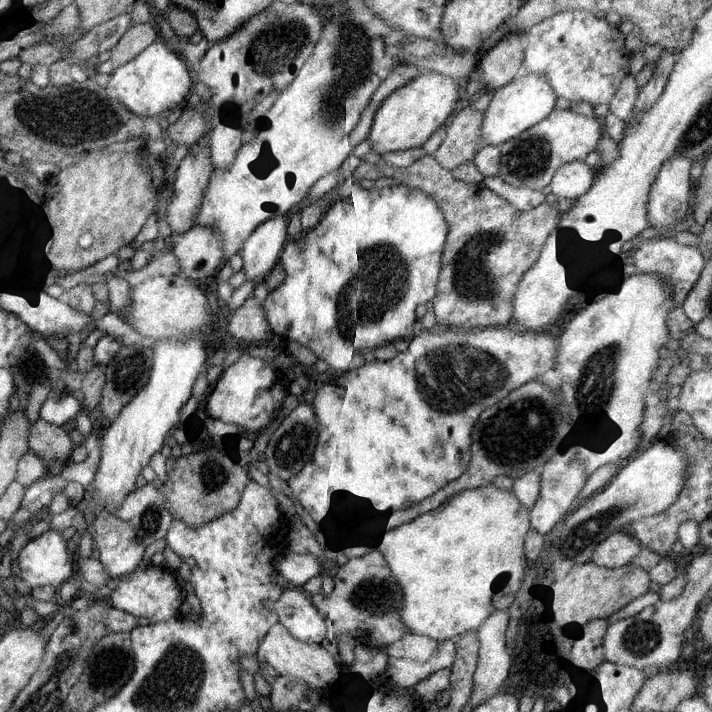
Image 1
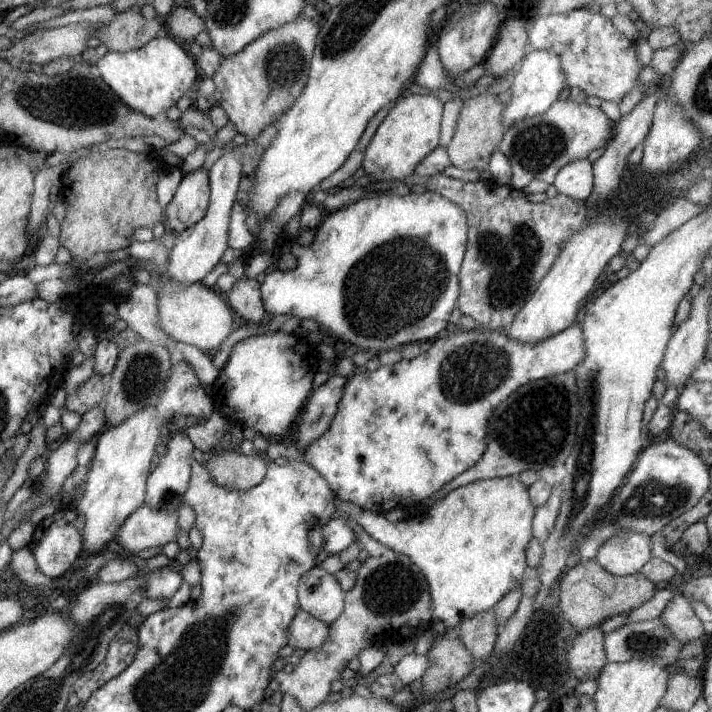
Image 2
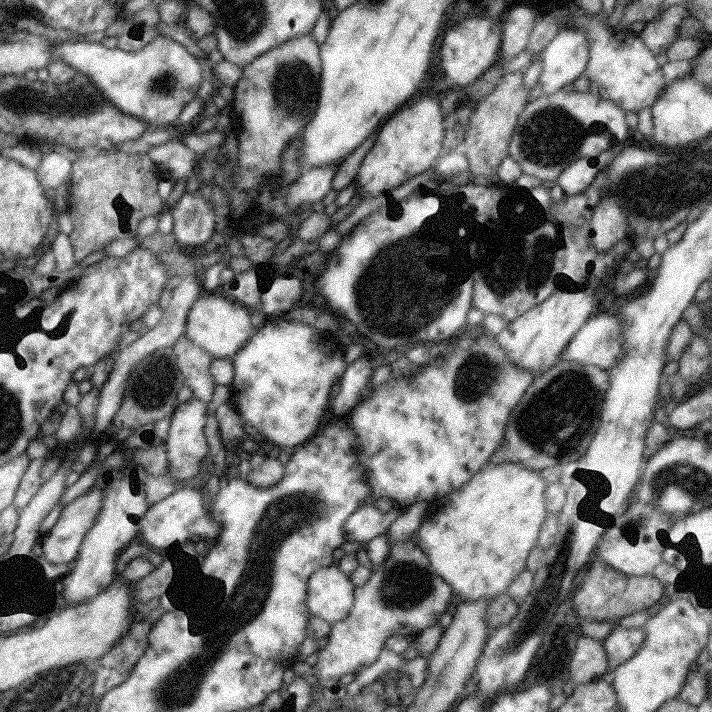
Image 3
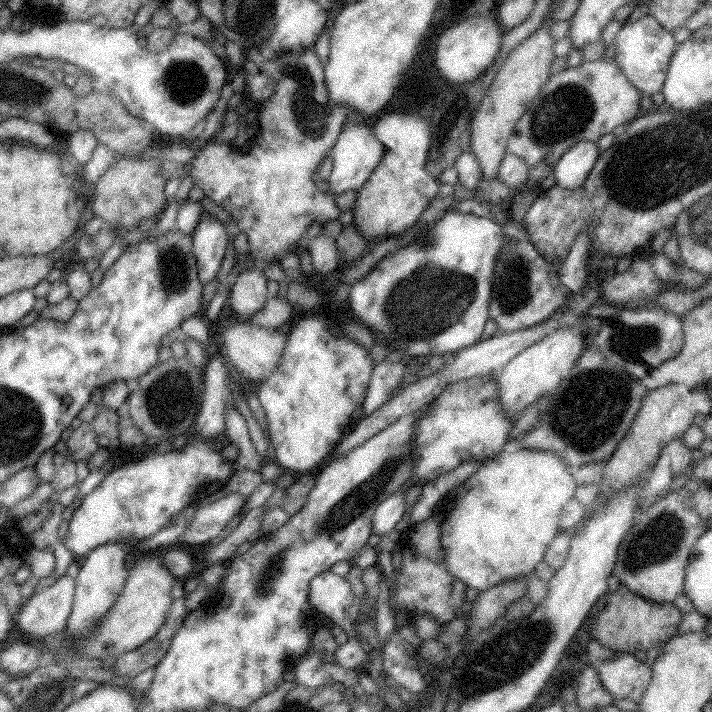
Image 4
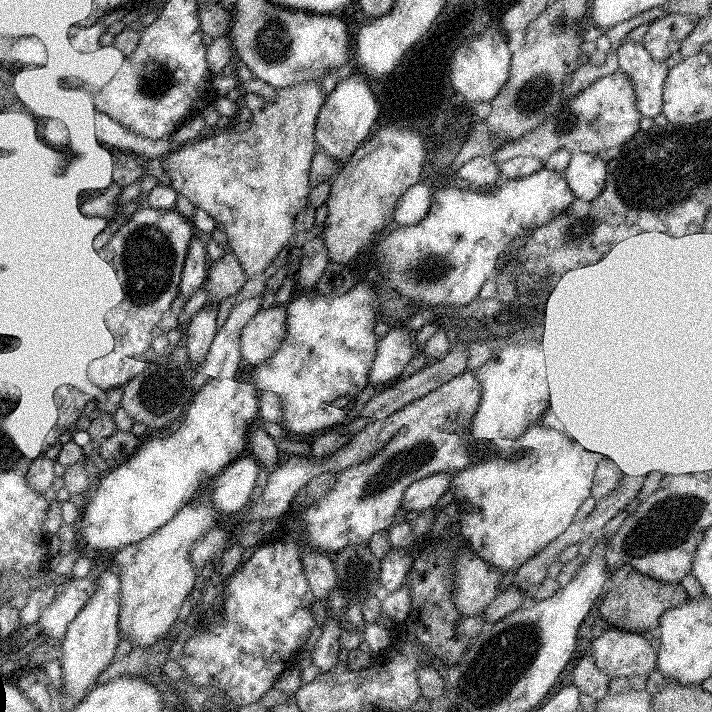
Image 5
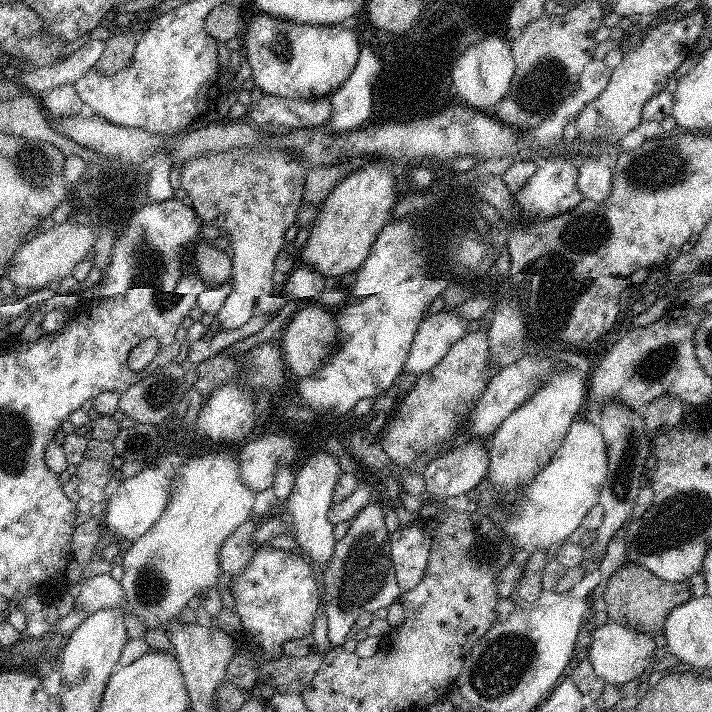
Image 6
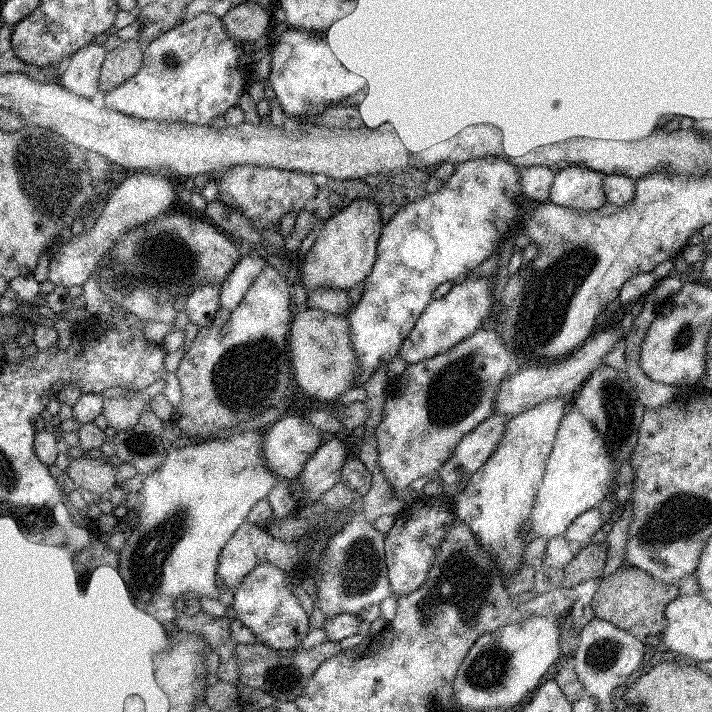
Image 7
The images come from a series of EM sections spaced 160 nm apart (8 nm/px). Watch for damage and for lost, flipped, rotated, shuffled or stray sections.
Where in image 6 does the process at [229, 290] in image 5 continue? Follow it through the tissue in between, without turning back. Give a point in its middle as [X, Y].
[215, 267]

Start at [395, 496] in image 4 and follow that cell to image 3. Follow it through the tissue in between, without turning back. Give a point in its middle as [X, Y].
[369, 522]

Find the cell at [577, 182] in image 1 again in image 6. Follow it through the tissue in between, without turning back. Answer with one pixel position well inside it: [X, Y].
[595, 179]

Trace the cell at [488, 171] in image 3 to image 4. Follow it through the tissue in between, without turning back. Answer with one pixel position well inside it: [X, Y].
[523, 78]

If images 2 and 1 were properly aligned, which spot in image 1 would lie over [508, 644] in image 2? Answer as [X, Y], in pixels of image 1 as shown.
[507, 649]

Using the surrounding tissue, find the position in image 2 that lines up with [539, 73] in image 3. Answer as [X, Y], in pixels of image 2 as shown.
[539, 73]

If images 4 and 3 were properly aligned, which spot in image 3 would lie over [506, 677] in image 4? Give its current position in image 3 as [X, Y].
[507, 666]

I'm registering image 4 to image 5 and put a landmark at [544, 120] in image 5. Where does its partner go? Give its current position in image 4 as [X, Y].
[549, 109]

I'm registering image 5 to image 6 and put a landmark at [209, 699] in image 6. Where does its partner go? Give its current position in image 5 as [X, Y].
[206, 702]

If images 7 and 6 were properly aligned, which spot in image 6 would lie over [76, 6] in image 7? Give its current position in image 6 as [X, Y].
[63, 6]

